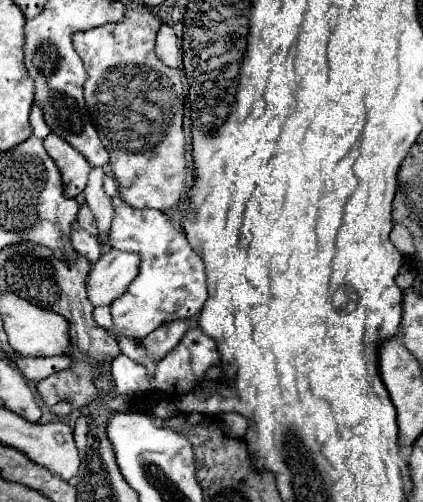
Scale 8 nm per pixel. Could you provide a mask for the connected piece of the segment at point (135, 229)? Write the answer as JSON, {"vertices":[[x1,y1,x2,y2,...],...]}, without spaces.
{"vertices":[[118,196,112,198,116,218,110,228,110,242,118,250,132,250,142,256,140,274,126,294,116,298,110,306,114,330,110,334,124,334,142,340,146,334,176,318,196,316,206,302,206,274,202,258,190,248,184,232,176,230,164,212,136,210,124,204]]}

